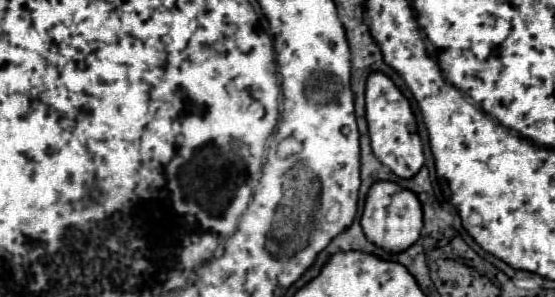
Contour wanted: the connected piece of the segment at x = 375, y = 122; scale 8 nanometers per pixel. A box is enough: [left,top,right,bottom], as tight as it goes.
[365,72,425,178]

